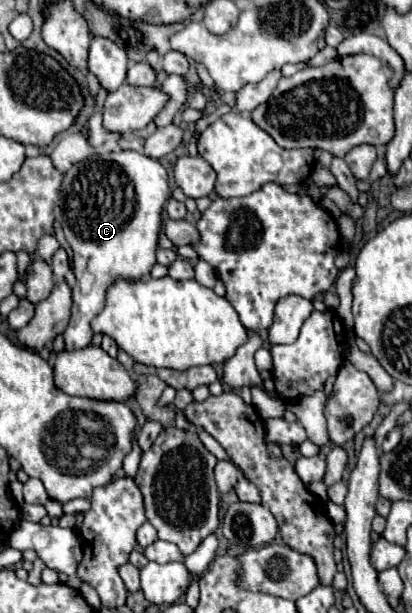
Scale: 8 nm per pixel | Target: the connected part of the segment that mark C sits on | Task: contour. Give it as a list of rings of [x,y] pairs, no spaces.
[[[96,151],[92,157],[76,163],[62,181],[62,195],[58,201],[60,207],[60,225],[64,235],[74,251],[74,275],[76,287],[72,289],[72,319],[64,331],[66,351],[84,349],[92,341],[90,321],[104,307],[104,293],[118,277],[124,279],[146,279],[152,265],[156,263],[158,233],[162,229],[162,209],[170,197],[168,173],[152,157],[140,155],[136,151]]]

